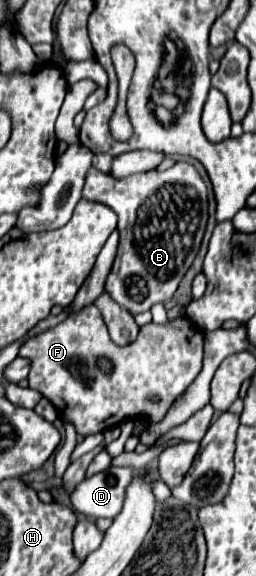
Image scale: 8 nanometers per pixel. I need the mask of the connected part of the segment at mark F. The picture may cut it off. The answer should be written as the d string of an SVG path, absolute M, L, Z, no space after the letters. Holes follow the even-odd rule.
M90 304L68 316L56 328L26 342L18 356L30 360L30 388L54 404L62 424L72 424L76 434L88 436L118 426L128 418L144 418L150 426L162 422L172 402L184 394L196 374L200 374L204 334L200 334L200 330L194 332L188 318L178 316L162 326L150 322L140 328L132 344L116 346L110 340L100 310ZM98 358L110 360L112 370L108 374L98 368ZM152 394L160 396L158 404L150 402Z

